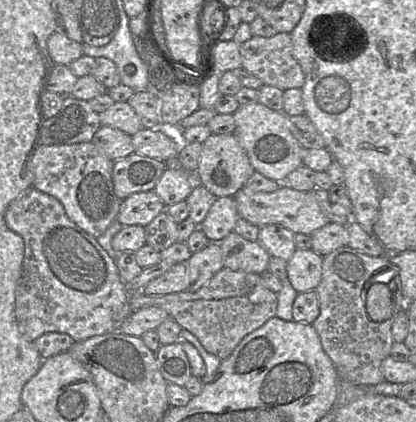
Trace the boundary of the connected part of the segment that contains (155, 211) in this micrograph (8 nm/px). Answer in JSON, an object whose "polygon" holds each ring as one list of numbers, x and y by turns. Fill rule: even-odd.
{"polygon":[[155,191,137,192,122,200,117,220,123,225,147,226,166,209]]}

